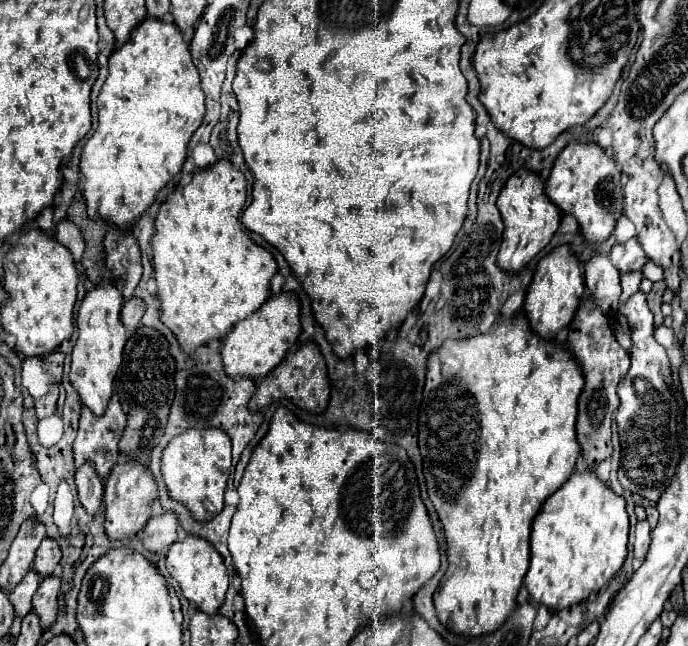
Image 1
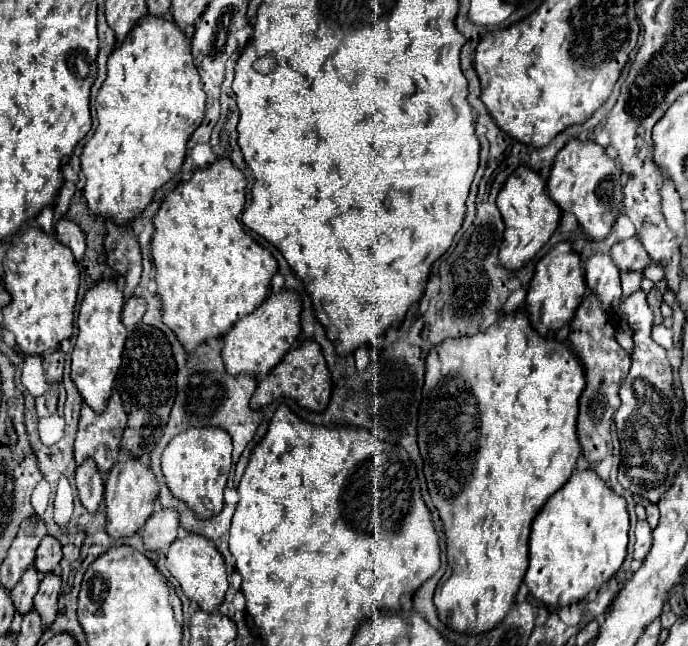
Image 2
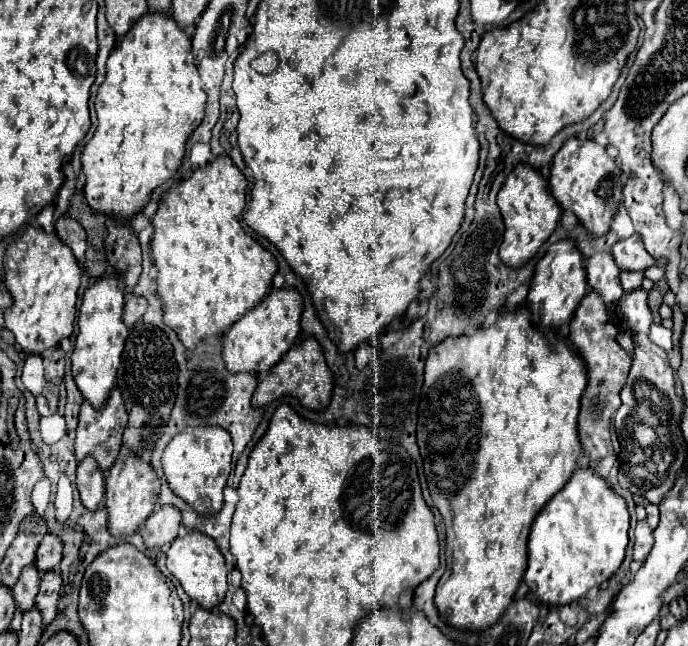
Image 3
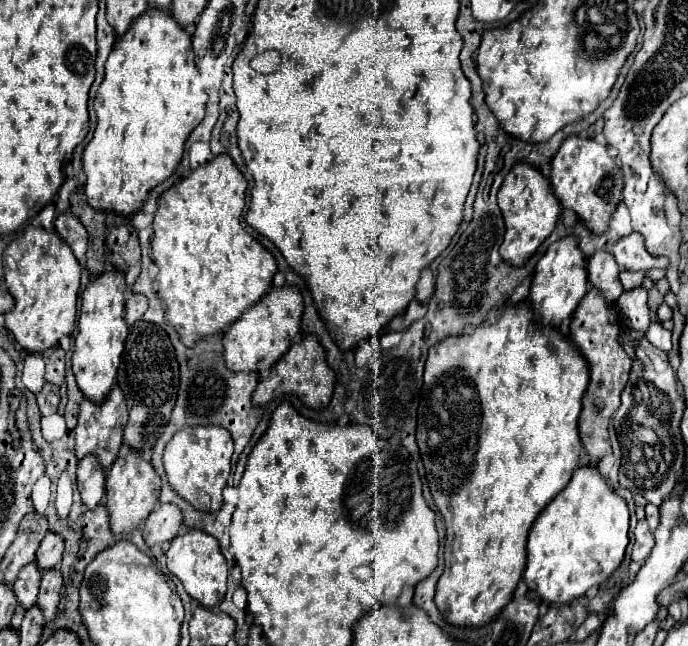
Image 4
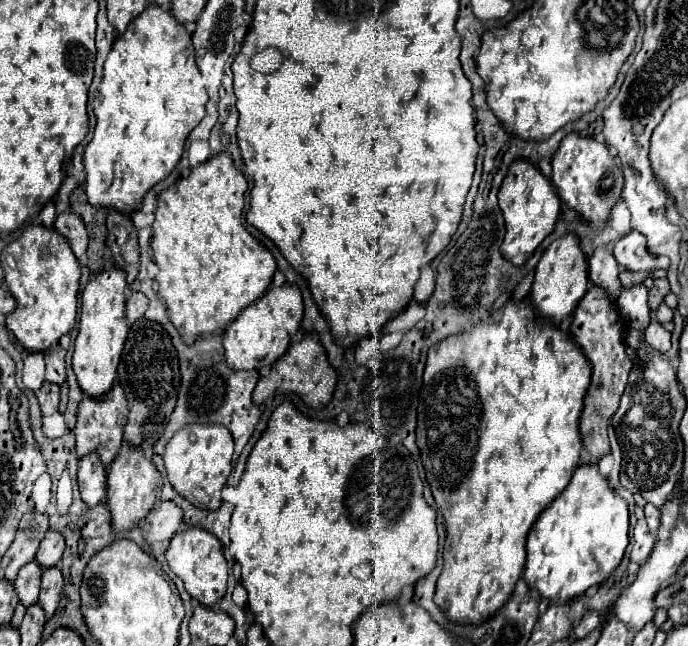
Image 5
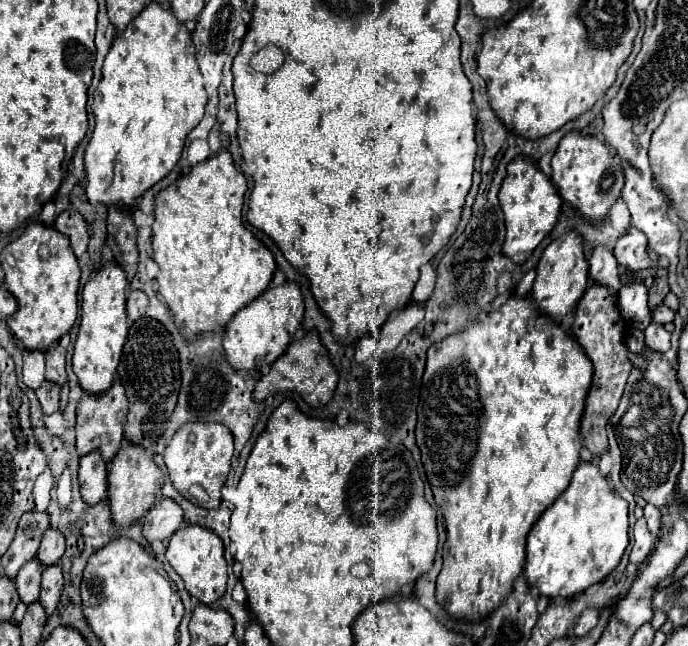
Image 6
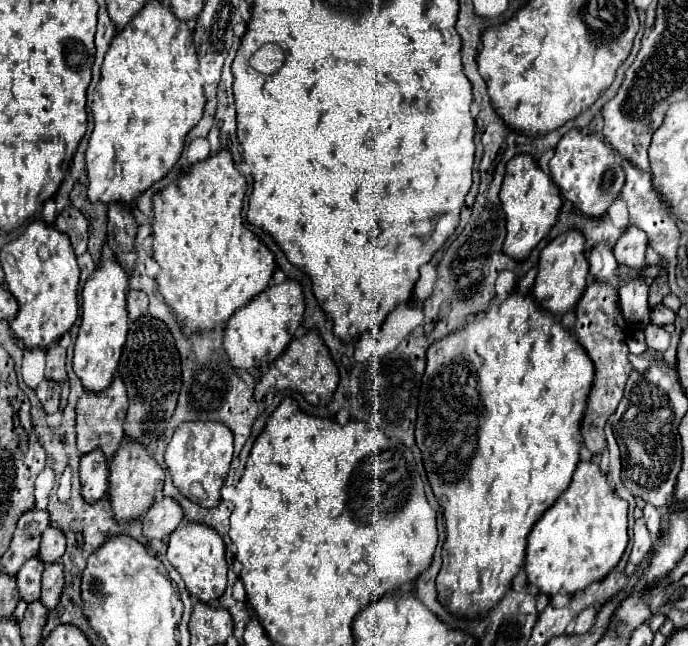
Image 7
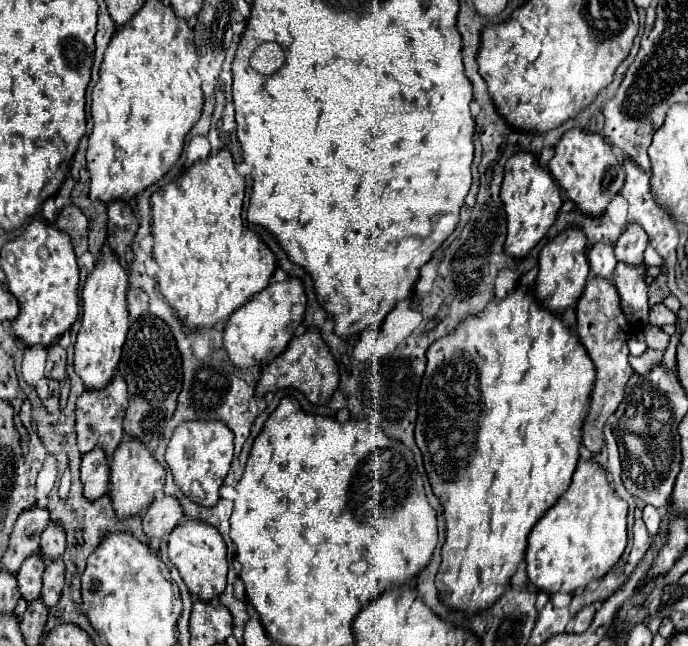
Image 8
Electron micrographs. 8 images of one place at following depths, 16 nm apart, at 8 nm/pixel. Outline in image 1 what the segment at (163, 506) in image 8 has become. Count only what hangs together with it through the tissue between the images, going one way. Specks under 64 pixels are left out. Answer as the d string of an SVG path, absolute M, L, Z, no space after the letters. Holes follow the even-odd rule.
M162 510L160 514L152 516L140 532L144 548L150 552L166 552L172 542L178 538L178 520L176 512Z

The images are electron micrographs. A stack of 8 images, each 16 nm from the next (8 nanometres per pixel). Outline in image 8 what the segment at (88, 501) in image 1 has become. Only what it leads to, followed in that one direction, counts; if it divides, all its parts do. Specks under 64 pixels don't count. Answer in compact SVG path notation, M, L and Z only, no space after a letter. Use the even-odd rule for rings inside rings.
M94 448L82 456L80 480L84 484L88 500L96 500L108 492L110 466L108 466L108 456L104 454L102 448Z

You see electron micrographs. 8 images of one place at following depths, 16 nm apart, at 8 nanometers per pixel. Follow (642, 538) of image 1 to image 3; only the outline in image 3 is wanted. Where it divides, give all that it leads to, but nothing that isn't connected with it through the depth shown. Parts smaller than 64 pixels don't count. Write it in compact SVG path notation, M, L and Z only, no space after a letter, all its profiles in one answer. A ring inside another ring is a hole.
M640 520L636 524L636 542L634 542L634 552L632 552L632 558L636 562L644 562L648 552L652 550L652 530L648 528L648 522L646 520Z

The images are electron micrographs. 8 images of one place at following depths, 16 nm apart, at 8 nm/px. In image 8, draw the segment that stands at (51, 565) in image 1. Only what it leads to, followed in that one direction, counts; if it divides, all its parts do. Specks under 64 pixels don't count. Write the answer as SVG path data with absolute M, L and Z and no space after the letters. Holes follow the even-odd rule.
M50 520L46 530L42 532L40 552L44 554L46 560L56 560L64 554L64 548L66 548L66 532L56 520Z

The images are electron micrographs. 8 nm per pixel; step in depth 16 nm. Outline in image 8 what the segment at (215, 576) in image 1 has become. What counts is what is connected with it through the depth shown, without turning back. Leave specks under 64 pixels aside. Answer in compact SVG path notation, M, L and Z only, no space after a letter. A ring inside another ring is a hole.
M184 520L168 536L168 556L178 568L184 584L190 594L196 594L200 600L214 600L226 588L228 560L226 560L226 542L222 534L208 522L202 520Z

